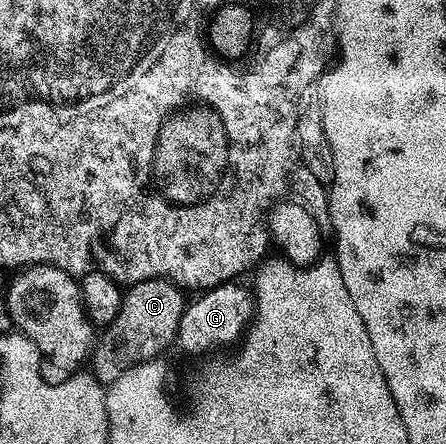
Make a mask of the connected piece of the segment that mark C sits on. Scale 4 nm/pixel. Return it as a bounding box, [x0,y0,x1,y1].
[90,280,186,384]

